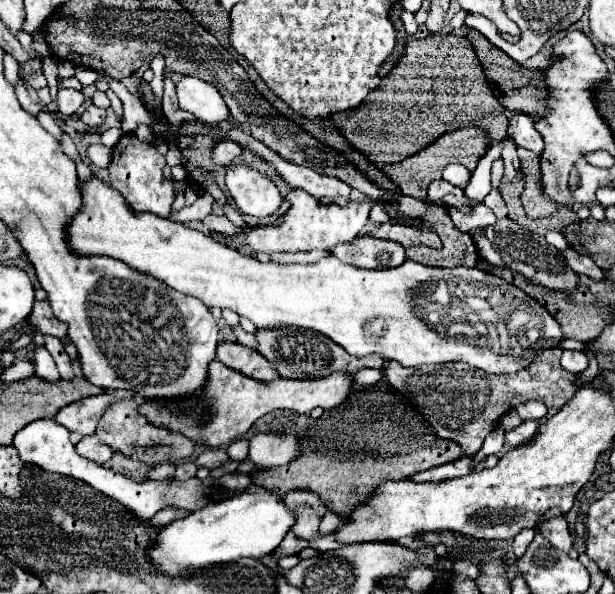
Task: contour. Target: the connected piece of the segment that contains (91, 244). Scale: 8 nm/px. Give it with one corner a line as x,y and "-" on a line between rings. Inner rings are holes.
91,177
89,181
81,181
81,197
83,197
83,205
77,213
75,219
71,219
67,223
67,229
65,229
65,235
67,235
67,245
71,249
71,253
79,253
81,257
87,257
87,255
105,255
105,257
113,257
113,259
119,259
123,261
125,265
129,265
131,269
137,269
137,271
143,271
147,275
153,275
155,279
163,281
167,287
179,291
179,293
185,293
185,295
191,295
191,297
197,297
199,301
203,301
209,309
211,307
219,307
219,309
231,309
235,311
237,315
241,317
247,317
249,321
255,323
257,329
273,329
273,327
303,327
303,329
313,329
313,331
319,331
327,337
331,337
335,343
339,343
347,353
355,355
355,357
363,357
363,355
371,355
371,353
377,353
381,355
383,359
395,359
399,361
401,365
405,367
419,367
419,365
429,365
429,363
447,363
447,361
465,361
477,369
483,369
487,373
515,373
523,367
527,367
529,363
533,363
533,359
547,347
557,347
557,343
563,339
563,333
557,325
557,321
553,321
553,317
537,303
533,301
527,293
523,293
519,287
503,281
501,277
495,277
493,273
485,273
477,267
451,267
451,269
445,269
445,267
427,267
427,265
421,265
421,263
415,263
415,261
405,261
403,265
395,267
395,269
381,269
381,271
367,271
367,269
357,269
357,267
351,267
351,265
343,265
337,257
327,257
327,259
321,259
313,265
277,265
273,261
267,261
267,263
261,263
259,259
255,257
245,257
245,255
239,255
237,251
233,251
231,247
223,247
219,245
217,241
213,241
211,237
207,237
205,233
201,231
195,231
195,229
189,229
185,227
183,223
175,223
171,219
161,219
157,215
151,215
151,213
135,213
131,207
127,207
127,201
125,197
111,189
103,179
99,177
-
439,283
447,283
447,299
441,299
437,295
437,285

